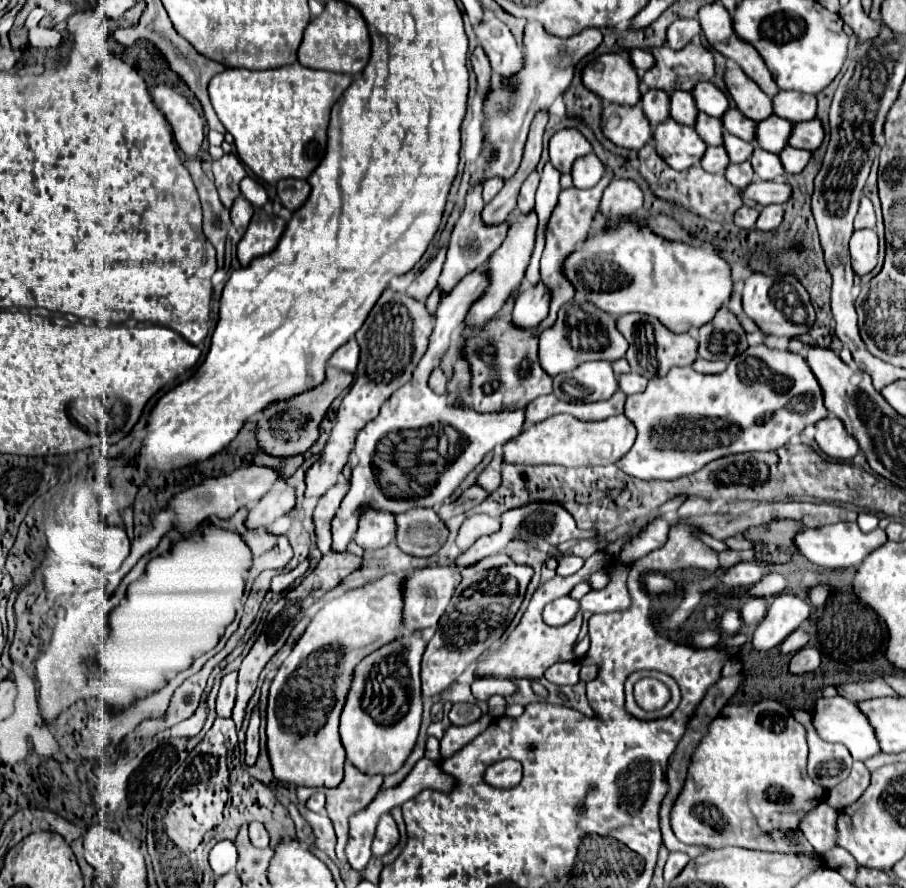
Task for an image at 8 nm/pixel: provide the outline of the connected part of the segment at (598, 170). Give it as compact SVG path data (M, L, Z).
M591 152L591 154L581 156L579 160L575 160L575 166L571 168L573 184L577 188L591 188L601 180L603 172L605 172L603 162Z

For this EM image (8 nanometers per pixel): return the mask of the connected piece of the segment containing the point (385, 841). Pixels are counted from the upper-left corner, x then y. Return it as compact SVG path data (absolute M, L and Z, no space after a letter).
M389 812L381 816L379 824L377 824L377 832L373 838L373 854L387 854L389 850L393 850L399 842L399 830L397 824Z

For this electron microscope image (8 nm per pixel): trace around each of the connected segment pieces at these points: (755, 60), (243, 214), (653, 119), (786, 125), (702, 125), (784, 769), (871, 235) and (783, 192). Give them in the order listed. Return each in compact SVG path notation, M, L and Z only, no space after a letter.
M721 2L701 8L697 20L705 38L717 52L735 60L743 68L743 72L751 76L751 80L755 80L759 88L769 96L775 96L779 92L779 86L775 84L769 68L763 64L763 58L751 44L745 44L745 40L739 40L739 36L735 36L735 30L731 28L731 14Z
M239 196L231 208L231 218L233 218L233 224L235 228L243 234L249 226L249 220L253 216L253 204L249 200L245 200L243 196Z
M647 90L643 94L643 100L641 100L643 112L653 126L669 118L669 98L671 94L665 90Z
M773 114L757 124L757 146L767 148L769 152L781 152L787 146L791 130L793 122Z
M699 112L695 130L699 132L699 136L711 144L711 146L723 146L723 120L721 118L713 118L707 116L703 112Z
M761 700L757 704L727 704L727 708L721 710L721 714L711 722L709 726L709 734L703 738L703 742L699 744L699 748L693 754L693 764L689 766L689 774L685 780L685 788L679 794L673 810L671 810L671 826L675 836L683 842L683 844L691 844L691 846L705 846L709 850L715 848L723 848L727 844L739 844L743 842L743 848L749 850L765 850L765 852L791 852L791 854L813 854L813 846L805 840L803 832L799 832L799 824L803 820L803 814L811 812L823 798L825 790L819 788L809 776L807 776L807 742L805 742L805 728L803 724L799 724L791 710L787 706L783 706L777 700Z
M857 230L849 242L851 248L851 266L857 276L869 274L877 266L877 234L873 230Z
M755 180L741 192L741 196L745 206L761 210L769 204L785 204L787 200L791 200L791 186L783 182Z

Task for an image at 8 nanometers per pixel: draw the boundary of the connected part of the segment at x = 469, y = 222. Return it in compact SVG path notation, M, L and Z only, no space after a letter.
M477 186L477 188L471 188L471 190L469 190L469 194L467 194L467 198L465 198L465 208L463 208L463 212L461 212L461 216L459 216L455 228L453 228L453 234L451 234L451 242L449 242L449 250L447 250L447 260L445 260L443 272L441 272L441 276L439 276L441 298L447 296L447 292L451 292L451 288L453 288L463 276L467 276L467 272L473 272L475 268L483 266L485 260L495 252L495 248L499 248L499 244L501 244L501 242L505 240L505 236L507 236L509 218L513 218L514 213L511 212L504 223L491 226L491 224L485 224L485 222L481 220L481 210L483 210L483 198L481 198L481 186Z

